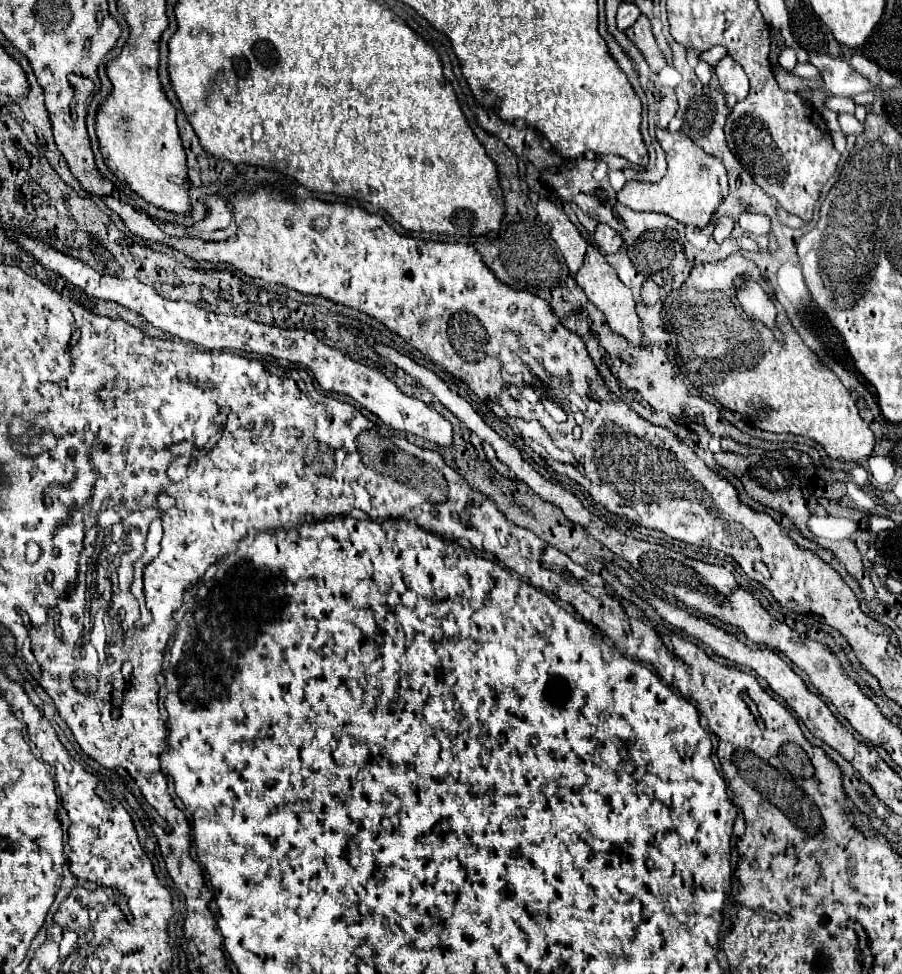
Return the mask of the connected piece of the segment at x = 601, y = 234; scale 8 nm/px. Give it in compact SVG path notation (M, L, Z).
M599 224L593 238L603 254L617 254L623 246L623 236L619 236L619 232L609 228L607 224Z

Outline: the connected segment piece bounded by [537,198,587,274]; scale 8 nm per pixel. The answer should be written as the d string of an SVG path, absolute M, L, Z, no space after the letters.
M539 198L537 214L539 214L541 222L547 226L551 238L557 242L559 250L563 252L571 274L575 274L579 270L579 266L583 264L587 240L577 230L577 226L569 220L569 216L563 210L559 210L551 200Z

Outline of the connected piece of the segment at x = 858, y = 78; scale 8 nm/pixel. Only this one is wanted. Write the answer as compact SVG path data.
M813 54L809 62L823 74L825 90L831 96L855 96L861 92L871 92L871 90L881 90L879 86L871 84L865 76L855 72L851 64L843 58L831 58L825 54Z

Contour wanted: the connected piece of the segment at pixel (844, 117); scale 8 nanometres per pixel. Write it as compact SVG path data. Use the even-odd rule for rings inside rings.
M841 114L839 116L839 126L845 134L855 134L859 136L863 132L863 124L853 116L853 114Z

